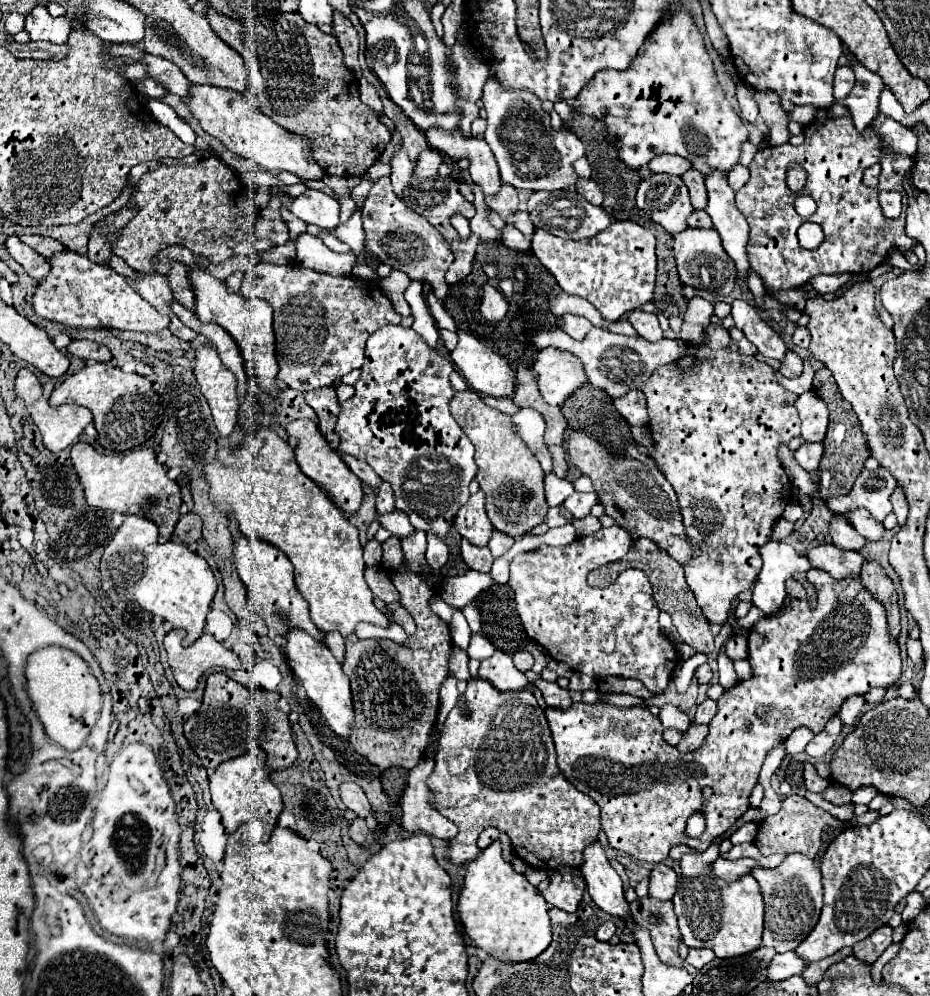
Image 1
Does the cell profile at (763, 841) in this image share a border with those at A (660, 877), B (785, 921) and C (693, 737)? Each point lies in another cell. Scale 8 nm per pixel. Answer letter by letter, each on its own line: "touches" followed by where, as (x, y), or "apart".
A: apart
B: touches (800, 853)
C: apart

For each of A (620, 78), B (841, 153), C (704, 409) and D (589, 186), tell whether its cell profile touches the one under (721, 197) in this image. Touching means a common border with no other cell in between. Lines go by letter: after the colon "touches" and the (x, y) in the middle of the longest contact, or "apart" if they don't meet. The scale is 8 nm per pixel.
A: touches (715, 170)
B: touches (748, 229)
C: apart
D: apart

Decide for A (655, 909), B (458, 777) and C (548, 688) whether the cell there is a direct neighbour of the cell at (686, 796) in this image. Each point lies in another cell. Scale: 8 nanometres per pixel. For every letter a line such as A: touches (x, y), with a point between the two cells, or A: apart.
A: apart
B: touches (566, 777)
C: touches (560, 707)

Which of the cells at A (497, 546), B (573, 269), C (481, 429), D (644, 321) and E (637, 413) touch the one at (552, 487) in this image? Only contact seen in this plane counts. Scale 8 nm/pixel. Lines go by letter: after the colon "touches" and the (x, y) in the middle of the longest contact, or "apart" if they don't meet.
A: apart
B: apart
C: touches (544, 490)
D: apart
E: apart

